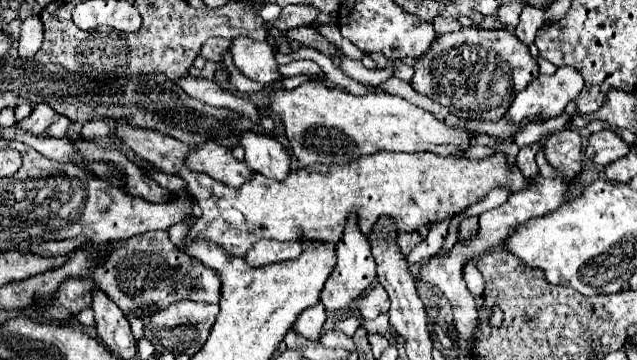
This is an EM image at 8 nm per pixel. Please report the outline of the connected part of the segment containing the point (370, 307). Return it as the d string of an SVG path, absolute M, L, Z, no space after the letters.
M374 283L358 301L358 311L362 319L376 319L382 311L390 309L390 299L380 283Z

